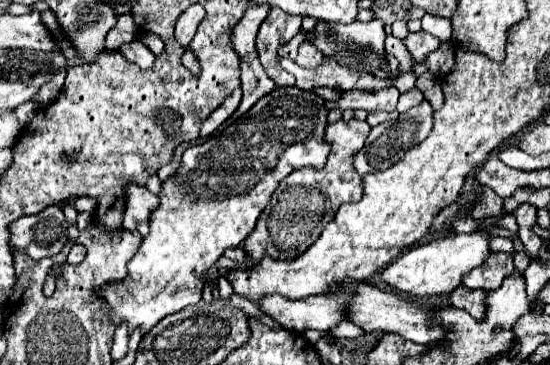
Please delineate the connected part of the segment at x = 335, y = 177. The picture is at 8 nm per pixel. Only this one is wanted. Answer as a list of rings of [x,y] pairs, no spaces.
[[[337,121],[325,131],[325,139],[331,143],[331,155],[323,169],[293,171],[283,183],[279,183],[273,201],[265,207],[255,231],[245,239],[243,247],[247,255],[257,263],[265,255],[273,259],[293,259],[301,255],[323,231],[323,227],[335,217],[341,203],[357,201],[363,193],[363,179],[353,167],[353,155],[363,147],[371,127],[367,121]]]

